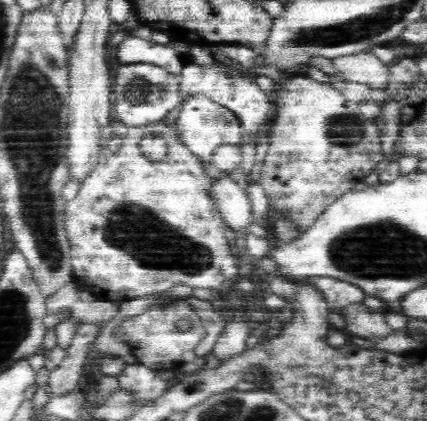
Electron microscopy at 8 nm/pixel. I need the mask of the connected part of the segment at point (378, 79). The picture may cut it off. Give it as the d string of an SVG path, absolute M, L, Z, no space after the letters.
M372 52L341 56L332 62L335 71L345 81L363 83L372 89L381 89L391 83L390 66L377 59Z

